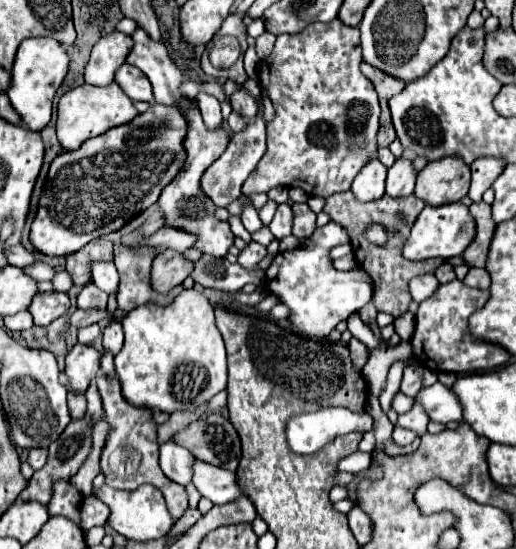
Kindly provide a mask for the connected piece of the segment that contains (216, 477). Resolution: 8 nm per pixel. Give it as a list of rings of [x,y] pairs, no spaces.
[[[195,462],[191,482],[213,504],[235,502],[245,496],[235,472],[225,470],[225,468],[217,468],[217,466],[211,466],[205,462]]]

